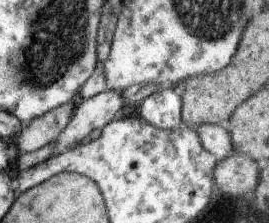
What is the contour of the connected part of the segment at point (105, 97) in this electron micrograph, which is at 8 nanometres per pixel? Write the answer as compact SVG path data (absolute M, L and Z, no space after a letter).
M122 89L103 90L88 99L75 102L73 114L66 127L56 136L52 156L71 150L90 131L102 129L109 121L122 115L134 103L127 103L120 95Z

